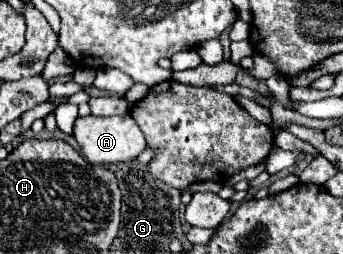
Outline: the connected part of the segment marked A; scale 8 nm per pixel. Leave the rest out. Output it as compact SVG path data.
M93 115L77 117L73 125L73 137L77 139L85 159L99 165L129 163L147 147L141 127L137 127L137 123L129 115L125 117L93 117Z

